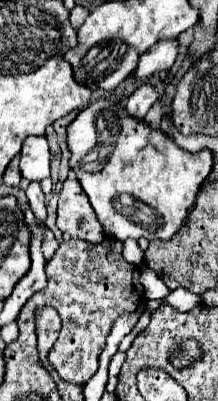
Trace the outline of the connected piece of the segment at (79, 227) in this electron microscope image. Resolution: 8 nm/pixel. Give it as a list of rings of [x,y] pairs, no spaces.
[[[74,174],[64,182],[60,190],[56,226],[68,238],[80,238],[90,244],[104,240],[102,226],[98,224],[94,212],[90,212],[90,202],[86,200],[86,194],[82,192],[82,186],[78,184],[78,178]]]

